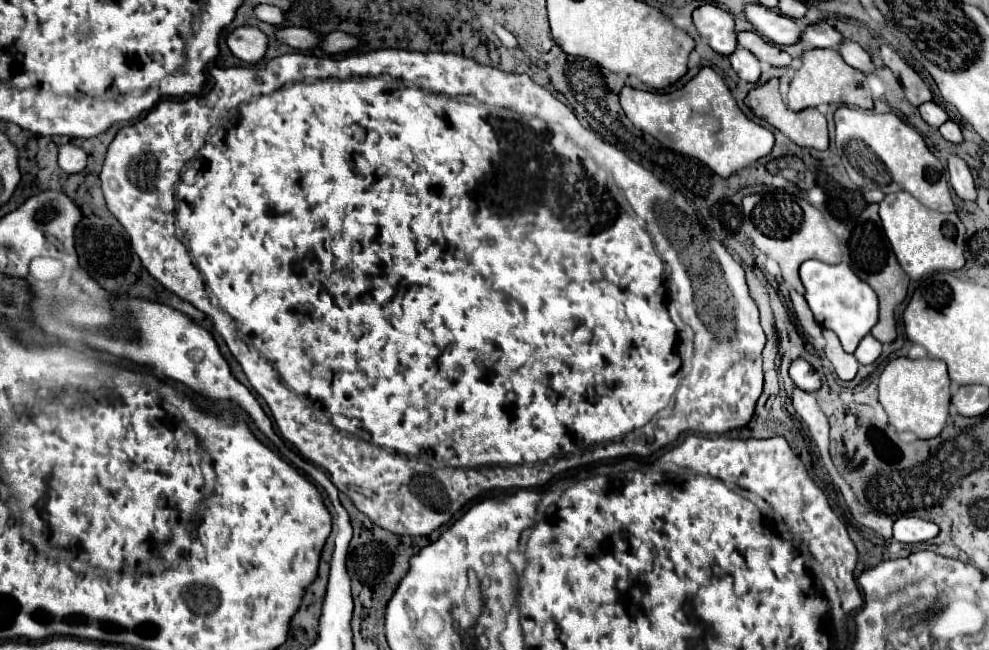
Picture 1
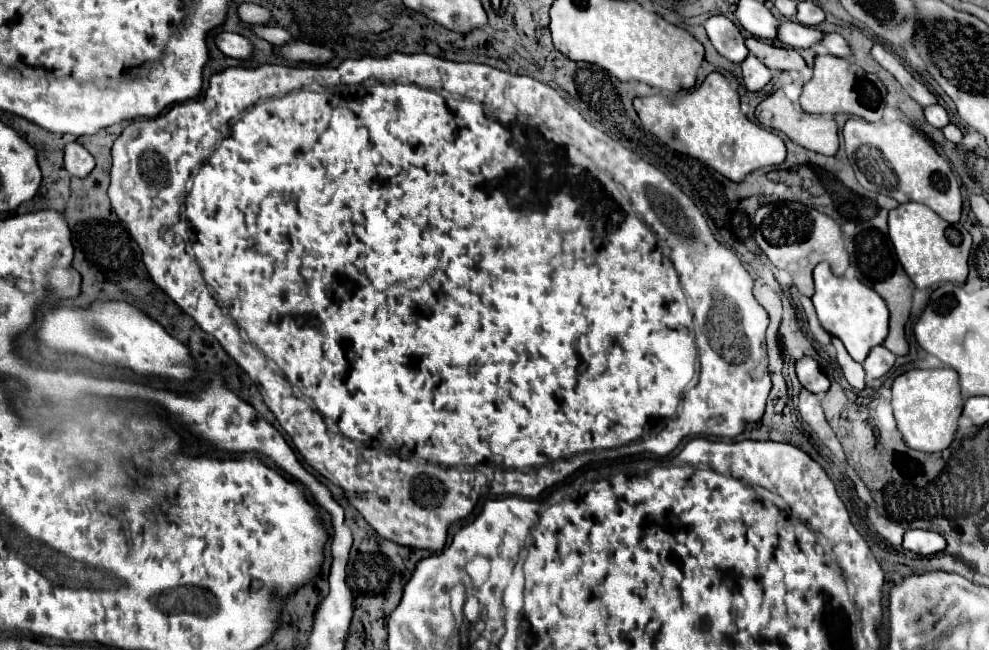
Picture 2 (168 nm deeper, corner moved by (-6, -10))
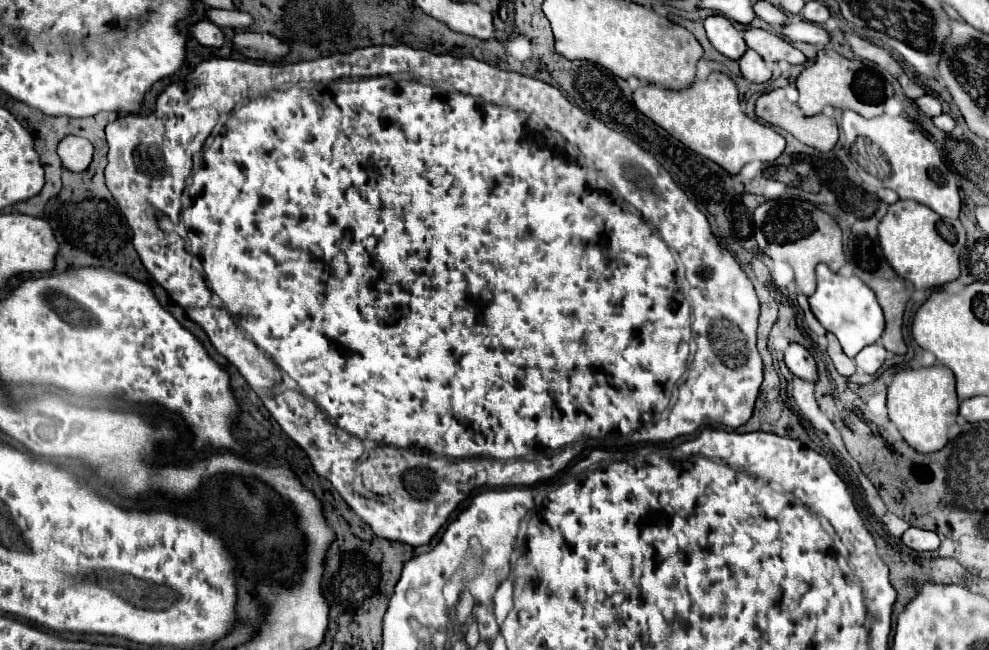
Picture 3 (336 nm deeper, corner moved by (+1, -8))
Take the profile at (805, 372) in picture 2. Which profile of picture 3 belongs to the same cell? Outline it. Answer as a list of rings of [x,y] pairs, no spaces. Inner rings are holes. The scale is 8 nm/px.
[[[790,344],[784,352],[784,362],[794,376],[798,376],[806,382],[816,382],[818,380],[816,362],[814,362],[812,354],[802,344]]]

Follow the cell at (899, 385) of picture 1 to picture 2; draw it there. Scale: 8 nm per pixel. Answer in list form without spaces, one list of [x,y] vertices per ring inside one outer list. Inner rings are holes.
[[[953,368],[909,370],[895,378],[891,390],[891,406],[895,412],[897,428],[909,448],[921,452],[941,452],[953,442],[953,436],[957,432],[957,420],[963,410],[959,374]]]

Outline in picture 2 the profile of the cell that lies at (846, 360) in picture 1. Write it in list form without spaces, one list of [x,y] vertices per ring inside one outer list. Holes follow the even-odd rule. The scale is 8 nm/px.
[[[833,338],[833,346],[837,350],[837,364],[841,366],[845,378],[849,380],[849,384],[853,388],[857,388],[857,390],[863,390],[863,386],[865,386],[865,370],[863,370],[863,366],[859,362],[855,362],[847,354],[847,350],[845,350],[845,346],[843,346],[843,342],[839,338]]]

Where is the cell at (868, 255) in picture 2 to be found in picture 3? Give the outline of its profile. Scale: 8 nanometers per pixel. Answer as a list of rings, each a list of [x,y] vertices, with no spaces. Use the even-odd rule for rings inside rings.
[[[882,204],[876,214],[872,218],[864,218],[864,220],[856,220],[856,224],[852,226],[852,232],[848,236],[848,252],[852,256],[852,262],[854,262],[854,274],[876,294],[882,310],[884,310],[884,318],[886,318],[886,330],[880,338],[880,344],[888,350],[888,352],[894,352],[894,354],[906,354],[906,344],[902,340],[902,316],[904,316],[904,306],[912,294],[912,284],[906,282],[904,278],[900,278],[892,266],[886,262],[882,250],[880,250],[880,242],[878,242],[878,224],[882,220],[882,216],[886,214],[888,206]]]

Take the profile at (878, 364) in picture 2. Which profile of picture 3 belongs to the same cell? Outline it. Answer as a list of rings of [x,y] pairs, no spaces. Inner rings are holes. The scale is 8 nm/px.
[[[870,344],[856,354],[854,362],[866,374],[876,374],[884,364],[884,358],[886,358],[886,348],[882,344]]]

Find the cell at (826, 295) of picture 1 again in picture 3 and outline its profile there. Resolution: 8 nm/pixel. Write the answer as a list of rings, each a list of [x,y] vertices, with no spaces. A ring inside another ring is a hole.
[[[818,264],[816,280],[818,280],[818,288],[810,296],[810,308],[812,308],[814,316],[818,318],[818,322],[838,338],[842,350],[850,358],[854,358],[864,346],[880,340],[880,336],[884,332],[884,314],[882,314],[882,308],[880,308],[874,292],[860,278],[856,278],[856,276],[844,278],[844,276],[832,272],[826,264]]]

